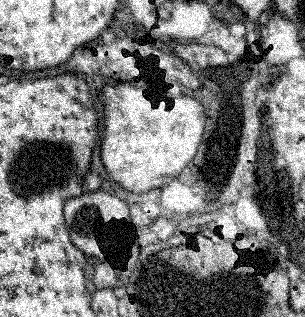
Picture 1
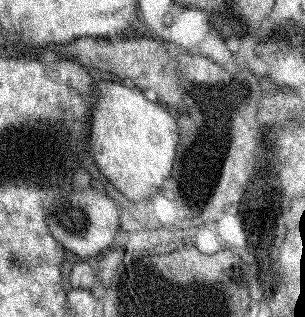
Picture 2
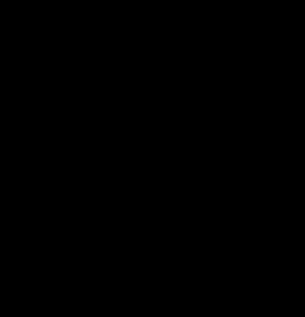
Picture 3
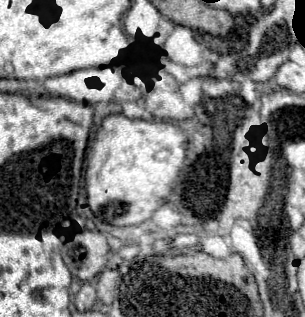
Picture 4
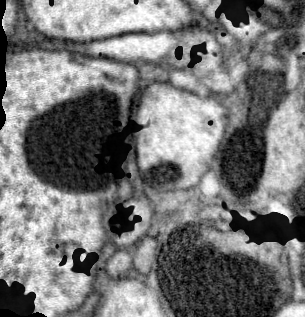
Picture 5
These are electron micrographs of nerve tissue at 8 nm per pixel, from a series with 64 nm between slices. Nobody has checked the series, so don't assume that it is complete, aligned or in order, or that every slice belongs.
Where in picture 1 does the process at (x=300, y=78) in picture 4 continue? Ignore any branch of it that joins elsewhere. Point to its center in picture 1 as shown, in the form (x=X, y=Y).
(x=282, y=39)

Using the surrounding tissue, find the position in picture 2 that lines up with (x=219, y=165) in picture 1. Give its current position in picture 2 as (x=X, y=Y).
(x=199, y=183)

